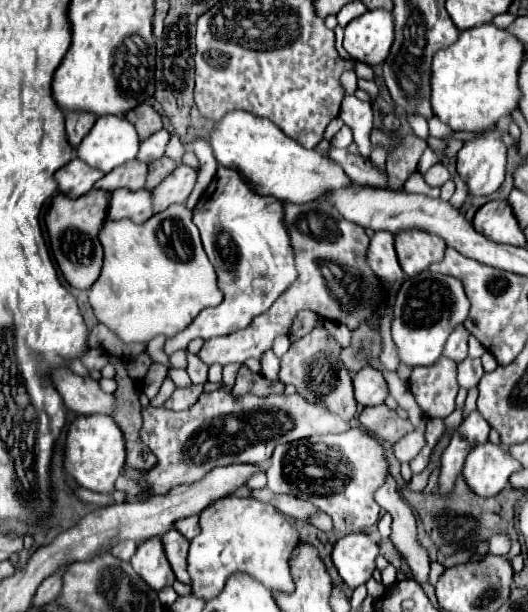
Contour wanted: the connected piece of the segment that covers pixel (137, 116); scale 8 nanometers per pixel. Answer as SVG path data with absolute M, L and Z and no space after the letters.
M143 103L137 109L125 113L125 119L129 119L135 125L135 129L139 133L139 139L151 137L153 133L157 133L157 131L163 129L161 115L151 105L147 105L147 103Z

